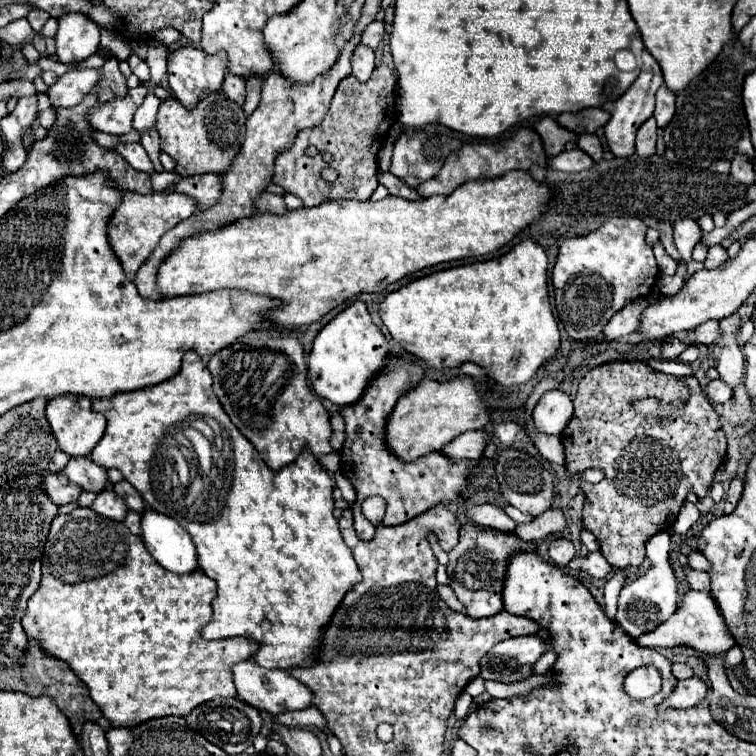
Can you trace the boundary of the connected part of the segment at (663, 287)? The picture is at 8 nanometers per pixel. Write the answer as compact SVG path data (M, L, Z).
M680 260L676 274L674 276L660 276L656 284L658 284L658 288L660 288L662 294L674 294L674 292L678 292L682 288L684 276L686 276L686 262Z

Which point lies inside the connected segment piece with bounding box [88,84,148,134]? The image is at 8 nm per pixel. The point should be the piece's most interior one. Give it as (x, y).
(115, 117)

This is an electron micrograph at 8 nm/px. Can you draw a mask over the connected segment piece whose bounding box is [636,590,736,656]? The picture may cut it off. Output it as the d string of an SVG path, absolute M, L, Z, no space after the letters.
M690 590L684 594L680 608L662 624L658 630L652 630L650 634L642 634L642 638L636 638L636 644L642 648L662 648L662 646L692 646L702 654L718 654L732 648L736 642L732 634L726 630L724 618L718 610L718 604L714 602L710 592L696 592Z

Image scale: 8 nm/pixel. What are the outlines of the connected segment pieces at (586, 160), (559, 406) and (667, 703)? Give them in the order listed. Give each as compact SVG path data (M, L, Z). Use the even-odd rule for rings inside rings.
M572 148L572 150L564 150L562 154L554 156L548 160L548 164L556 170L562 172L582 172L594 166L594 160L580 148Z
M562 390L544 392L536 408L532 410L532 420L538 432L560 436L572 418L572 400Z
M692 676L692 678L688 678L688 680L678 680L674 692L670 694L670 698L666 698L666 700L658 706L658 710L663 710L668 707L692 708L692 706L696 706L698 702L706 700L706 692L708 692L706 684L704 684L700 678L696 678L696 676Z

